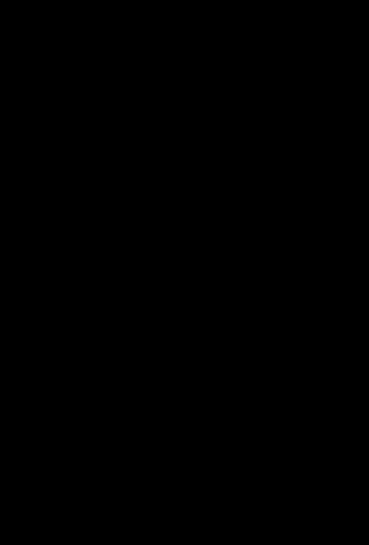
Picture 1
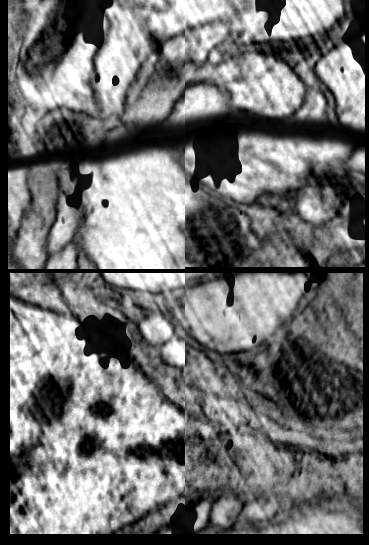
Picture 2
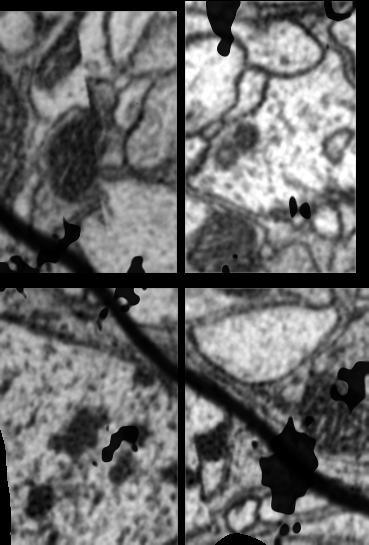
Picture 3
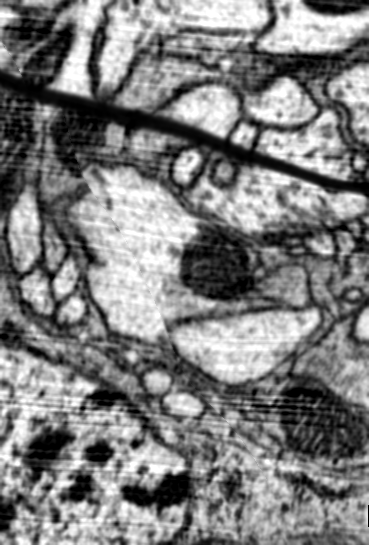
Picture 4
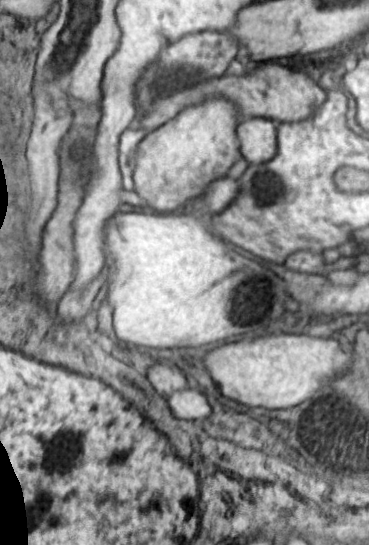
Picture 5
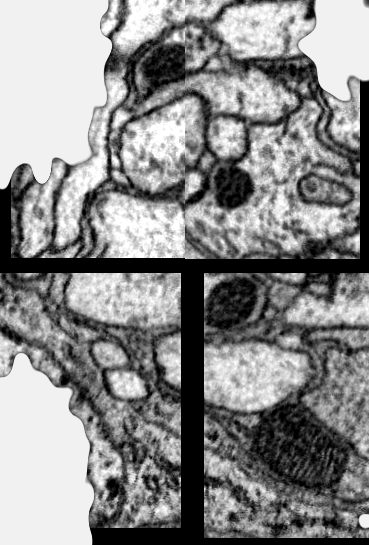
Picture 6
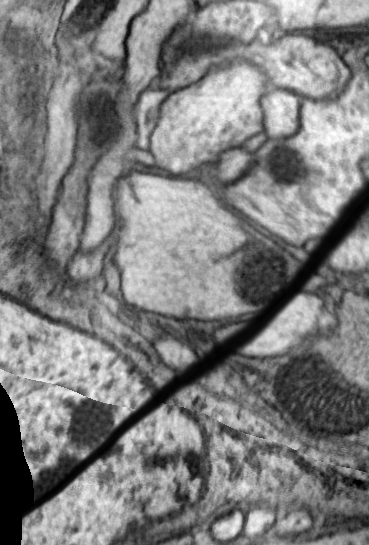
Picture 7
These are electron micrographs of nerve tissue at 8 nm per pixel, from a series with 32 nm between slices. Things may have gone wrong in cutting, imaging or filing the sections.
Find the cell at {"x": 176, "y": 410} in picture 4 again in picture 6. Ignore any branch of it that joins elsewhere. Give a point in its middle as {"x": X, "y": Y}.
{"x": 127, "y": 384}

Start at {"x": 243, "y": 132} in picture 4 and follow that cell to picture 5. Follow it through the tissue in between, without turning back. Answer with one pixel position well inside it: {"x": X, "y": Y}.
{"x": 287, "y": 202}

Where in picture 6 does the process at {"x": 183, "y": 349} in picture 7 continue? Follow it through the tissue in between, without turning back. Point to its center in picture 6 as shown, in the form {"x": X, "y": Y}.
{"x": 109, "y": 355}

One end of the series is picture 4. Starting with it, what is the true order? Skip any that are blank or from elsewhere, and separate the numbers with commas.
4, 3, 2, 7, 5, 6

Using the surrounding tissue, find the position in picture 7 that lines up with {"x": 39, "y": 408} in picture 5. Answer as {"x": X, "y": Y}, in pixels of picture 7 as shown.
{"x": 39, "y": 361}

